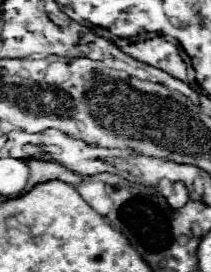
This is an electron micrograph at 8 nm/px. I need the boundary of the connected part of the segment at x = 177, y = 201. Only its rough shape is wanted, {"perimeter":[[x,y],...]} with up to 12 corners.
{"perimeter":[[178,182],[166,198],[170,208],[180,210],[188,202],[186,188]]}

